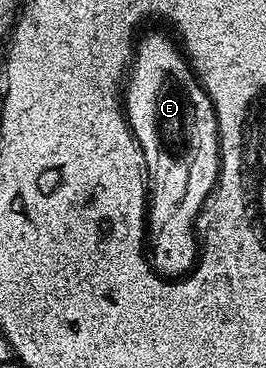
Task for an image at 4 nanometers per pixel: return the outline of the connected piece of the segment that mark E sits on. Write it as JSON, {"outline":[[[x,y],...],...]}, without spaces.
{"outline":[[[150,31],[141,39],[142,36],[137,40],[128,68],[128,82],[124,87],[124,110],[146,162],[146,233],[150,266],[159,275],[174,281],[185,276],[193,268],[200,250],[200,240],[196,234],[198,215],[206,203],[206,198],[214,192],[220,166],[218,122],[205,87],[191,70],[190,60],[180,50],[179,44],[173,38],[170,40],[162,31]]]}

